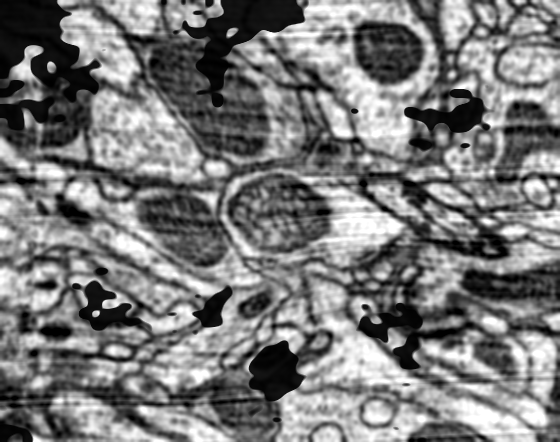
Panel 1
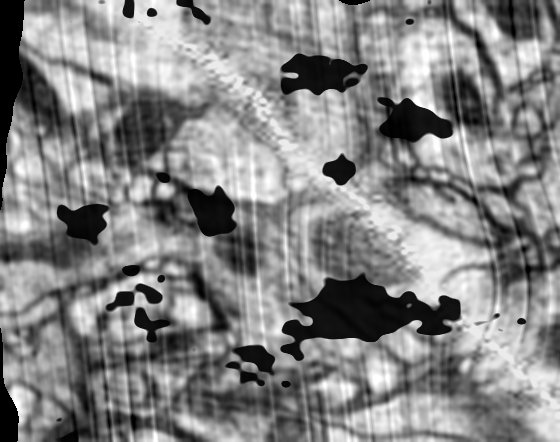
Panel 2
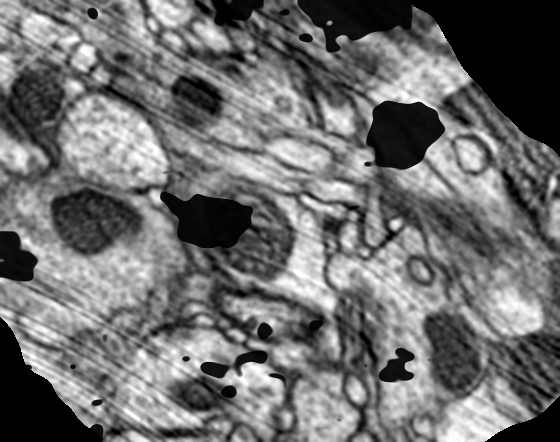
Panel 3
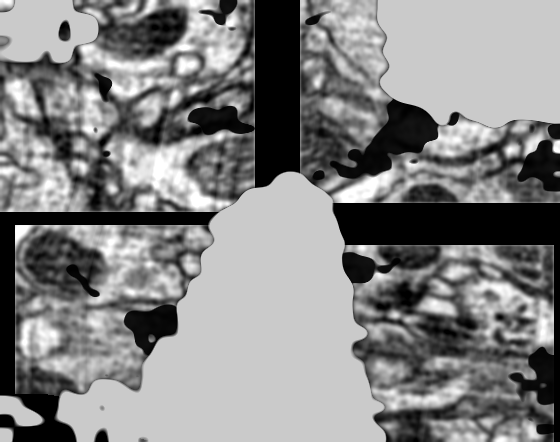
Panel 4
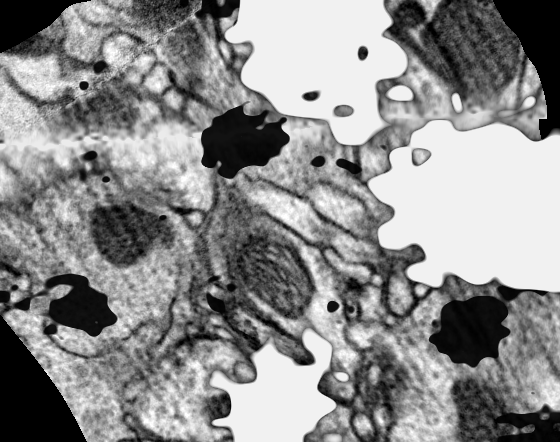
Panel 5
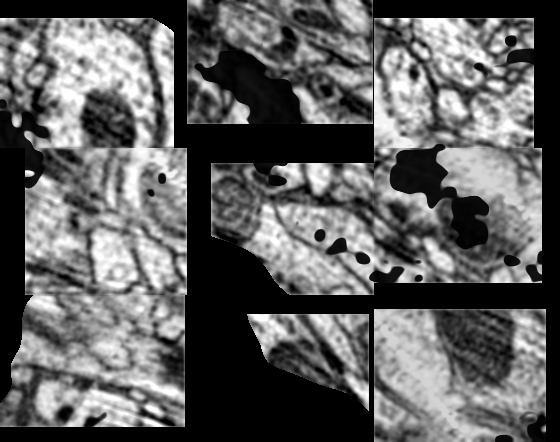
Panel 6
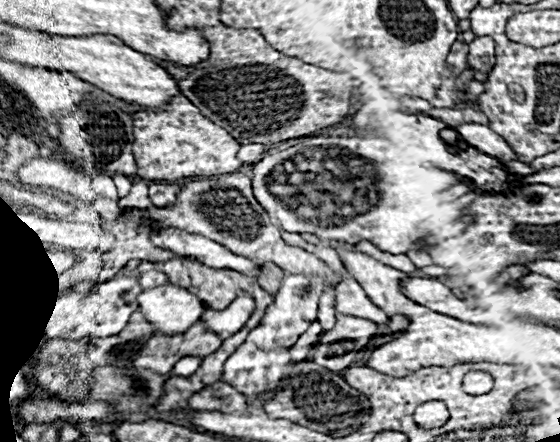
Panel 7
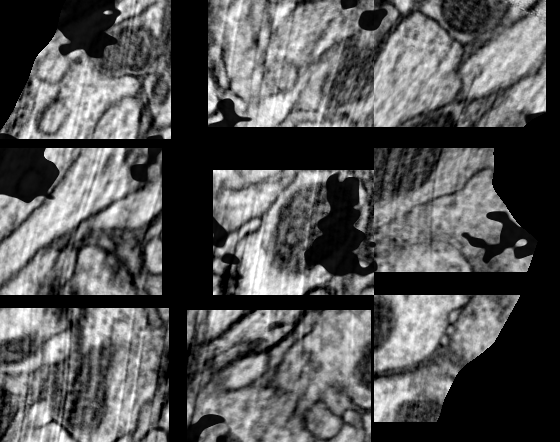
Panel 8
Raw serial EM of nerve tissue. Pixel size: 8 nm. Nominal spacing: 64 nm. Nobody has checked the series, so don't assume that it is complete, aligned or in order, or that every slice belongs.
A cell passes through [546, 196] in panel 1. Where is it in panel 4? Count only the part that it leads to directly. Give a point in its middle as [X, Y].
[21, 93]

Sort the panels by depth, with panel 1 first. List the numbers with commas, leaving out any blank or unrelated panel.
1, 7, 8, 6, 2, 3, 5, 4

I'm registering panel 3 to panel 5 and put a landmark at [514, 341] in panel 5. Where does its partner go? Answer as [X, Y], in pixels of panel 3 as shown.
[483, 277]

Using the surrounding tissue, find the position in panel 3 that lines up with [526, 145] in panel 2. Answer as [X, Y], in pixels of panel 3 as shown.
[261, 427]

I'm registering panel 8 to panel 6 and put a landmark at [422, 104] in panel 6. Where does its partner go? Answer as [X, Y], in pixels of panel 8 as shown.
[243, 345]

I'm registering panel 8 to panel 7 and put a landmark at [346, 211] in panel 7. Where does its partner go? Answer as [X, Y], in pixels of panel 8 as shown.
[286, 224]

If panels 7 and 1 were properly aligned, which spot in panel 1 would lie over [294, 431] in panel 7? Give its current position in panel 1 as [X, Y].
[209, 431]

